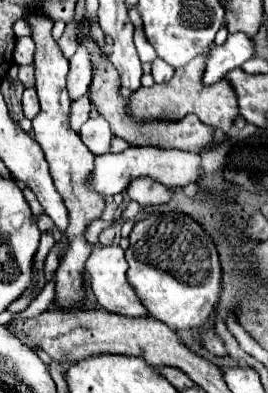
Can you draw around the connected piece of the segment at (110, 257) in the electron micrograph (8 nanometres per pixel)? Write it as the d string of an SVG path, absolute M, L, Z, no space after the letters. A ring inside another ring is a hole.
M92 246L92 256L86 260L86 278L90 280L90 286L98 298L98 304L106 308L108 312L118 312L120 316L150 316L144 308L144 304L138 300L138 294L134 292L132 284L126 280L128 264L124 260L124 250L120 246Z

